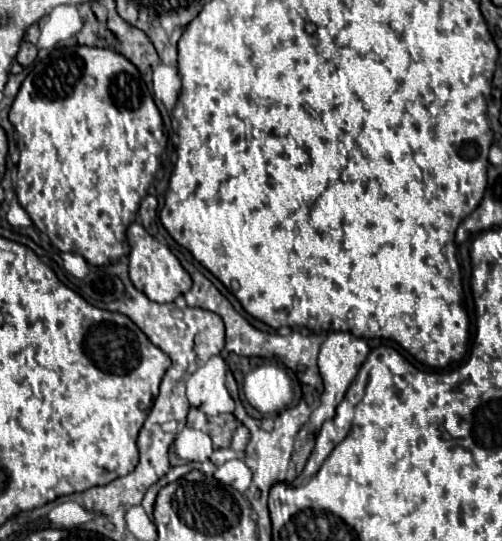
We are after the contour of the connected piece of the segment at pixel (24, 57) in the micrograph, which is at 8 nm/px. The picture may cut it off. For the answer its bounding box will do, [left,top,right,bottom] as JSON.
[16,41,38,67]

